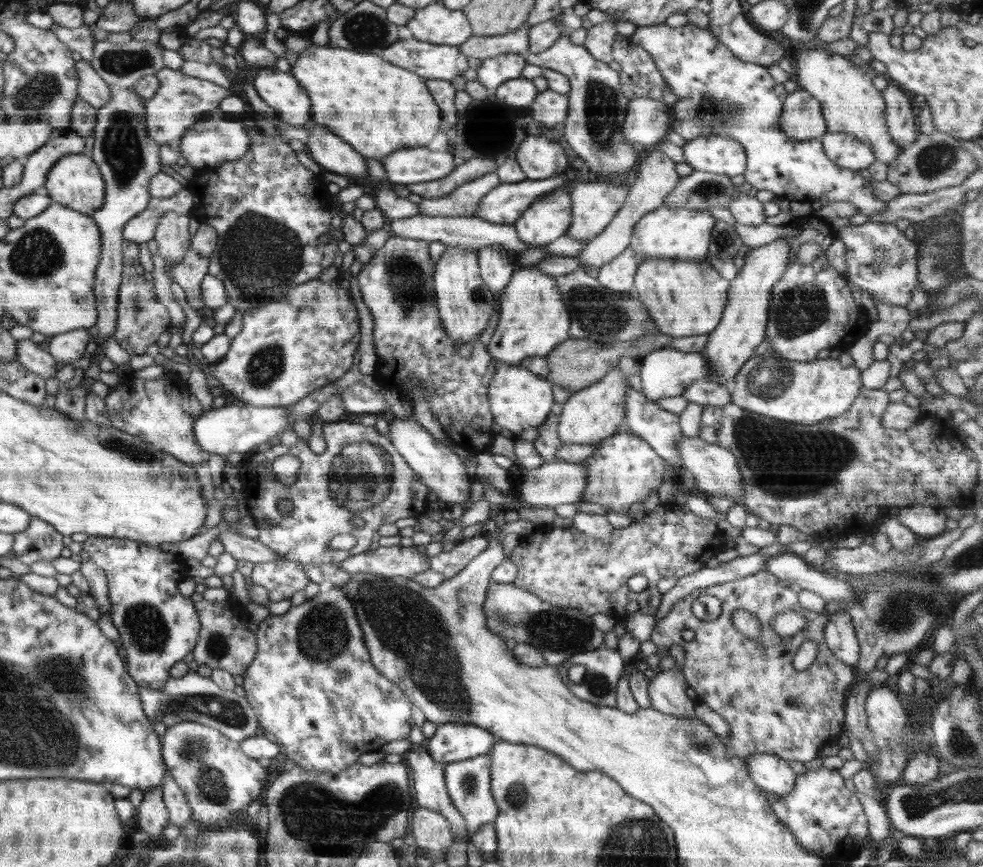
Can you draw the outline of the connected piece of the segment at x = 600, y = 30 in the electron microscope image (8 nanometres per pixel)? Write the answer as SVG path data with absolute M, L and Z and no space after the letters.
M616 20L606 21L593 25L587 30L584 48L607 65L613 61L612 44L616 38Z

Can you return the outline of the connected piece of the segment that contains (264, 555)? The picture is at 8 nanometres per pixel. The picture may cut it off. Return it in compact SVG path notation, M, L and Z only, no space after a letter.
M221 532L216 537L224 545L225 552L234 556L241 562L260 562L276 561L279 555L265 546L259 540L250 539L244 535L230 532Z

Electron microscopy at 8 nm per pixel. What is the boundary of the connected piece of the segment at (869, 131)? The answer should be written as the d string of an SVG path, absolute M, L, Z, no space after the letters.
M808 49L796 58L796 80L798 88L810 92L822 107L828 132L848 133L870 145L876 160L892 163L902 150L888 136L886 106L882 92L871 84L872 74L864 72L846 57L828 50Z

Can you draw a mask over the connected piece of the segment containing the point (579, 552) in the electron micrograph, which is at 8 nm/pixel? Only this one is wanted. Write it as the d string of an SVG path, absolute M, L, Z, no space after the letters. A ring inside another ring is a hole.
M658 506L654 514L642 519L642 522L631 523L630 526L614 529L610 533L610 547L604 546L602 539L592 537L572 527L554 527L550 532L532 532L519 540L518 546L509 555L510 560L517 566L514 585L526 592L540 597L540 600L561 604L564 608L580 609L584 614L593 616L602 612L617 622L624 620L629 613L639 610L640 614L655 614L663 596L658 591L658 582L664 576L676 576L680 579L688 574L698 572L707 566L710 559L715 558L721 551L726 551L727 544L723 540L718 525L708 518L702 518L690 512L685 506ZM636 574L648 578L648 586L642 592L634 592L627 585L628 580Z

